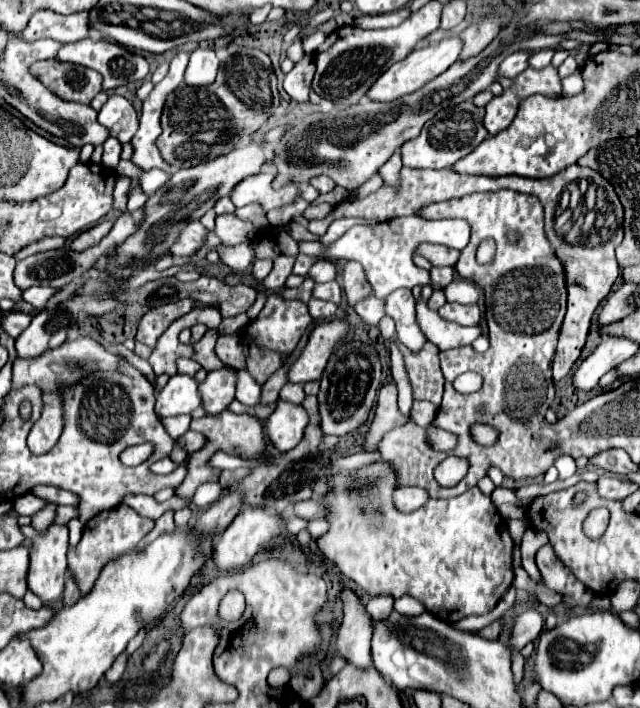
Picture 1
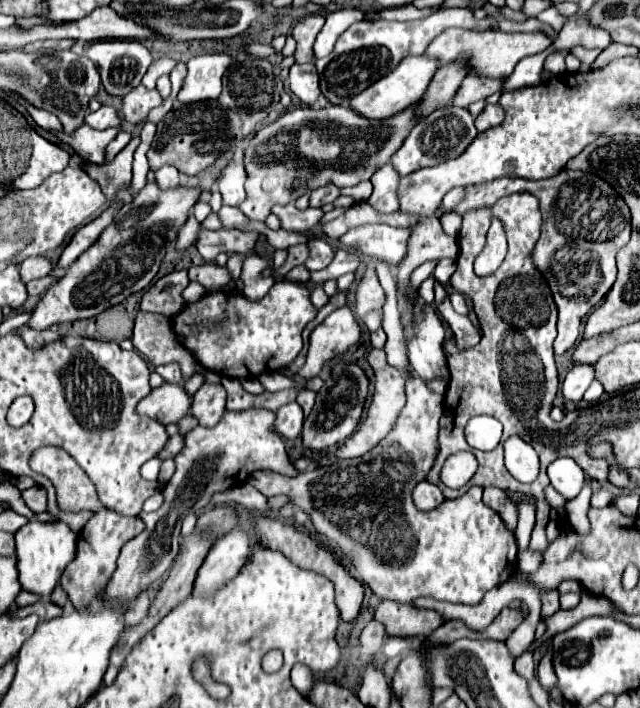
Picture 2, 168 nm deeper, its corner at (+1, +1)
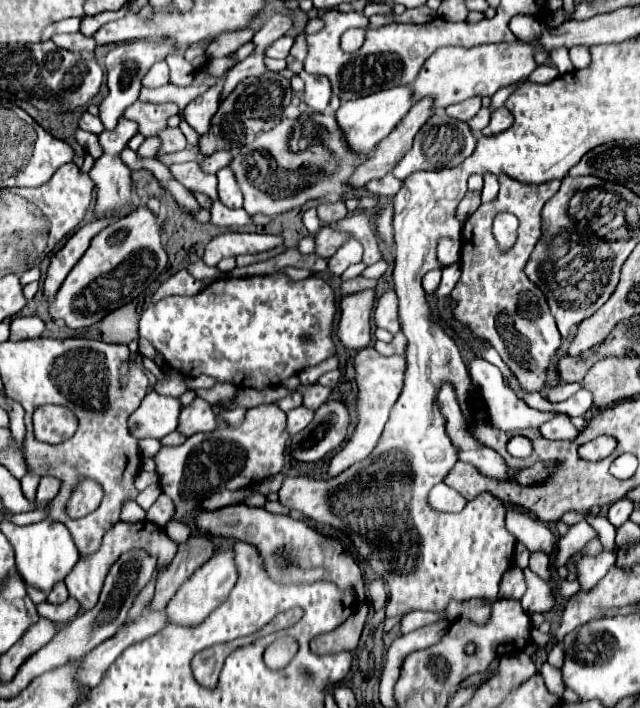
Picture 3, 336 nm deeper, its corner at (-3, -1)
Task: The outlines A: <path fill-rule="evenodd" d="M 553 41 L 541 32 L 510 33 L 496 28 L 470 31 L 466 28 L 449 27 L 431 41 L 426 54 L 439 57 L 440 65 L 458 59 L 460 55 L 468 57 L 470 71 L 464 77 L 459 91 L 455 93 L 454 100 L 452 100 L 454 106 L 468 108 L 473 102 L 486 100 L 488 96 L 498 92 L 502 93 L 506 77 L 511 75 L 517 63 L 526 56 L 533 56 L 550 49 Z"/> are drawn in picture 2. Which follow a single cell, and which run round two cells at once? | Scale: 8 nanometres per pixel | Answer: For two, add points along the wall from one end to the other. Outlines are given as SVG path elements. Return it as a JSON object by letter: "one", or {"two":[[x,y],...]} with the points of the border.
{"A":{"two":[[470,71],[475,70],[483,76],[505,77]]}}

